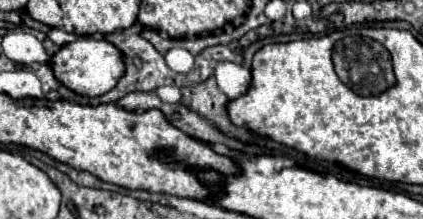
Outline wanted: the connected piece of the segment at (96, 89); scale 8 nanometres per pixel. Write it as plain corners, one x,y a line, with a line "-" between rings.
81,37
73,43
63,45
51,59
51,67
53,67
55,77
65,87
69,87
71,91
75,91
79,95
87,95
87,97
99,97
99,95
111,91
117,85
117,81
121,79
121,75
125,73
125,63
123,63
121,51
105,39
97,41
91,37
89,39

